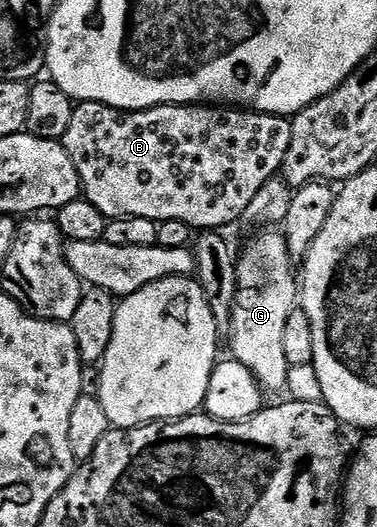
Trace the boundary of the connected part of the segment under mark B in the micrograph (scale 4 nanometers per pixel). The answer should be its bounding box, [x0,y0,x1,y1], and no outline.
[63,102,292,232]

